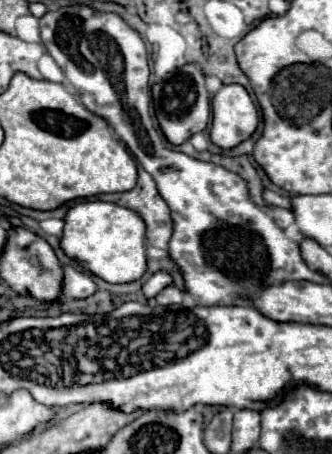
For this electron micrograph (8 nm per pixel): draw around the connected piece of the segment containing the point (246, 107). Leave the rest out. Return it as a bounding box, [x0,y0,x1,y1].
[210,85,258,149]

